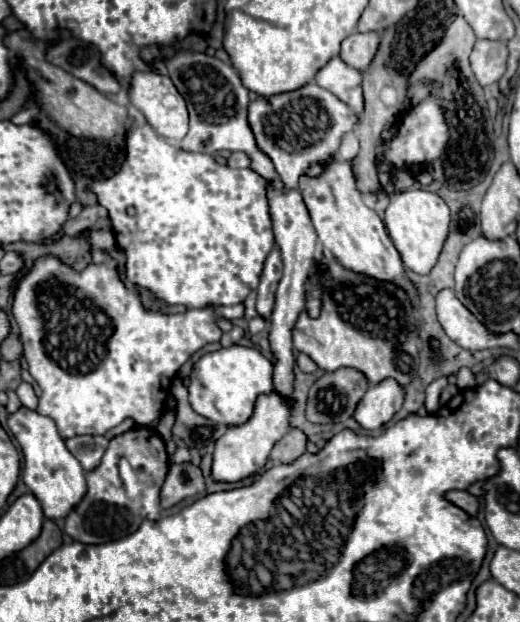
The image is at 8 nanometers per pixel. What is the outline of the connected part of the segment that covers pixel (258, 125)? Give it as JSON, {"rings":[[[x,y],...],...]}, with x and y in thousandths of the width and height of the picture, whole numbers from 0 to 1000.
{"rings":[[[588,135],[565,148],[492,158],[477,174],[477,196],[496,238],[527,260],[550,302],[573,302],[577,280],[612,283],[623,273],[619,264],[646,251],[658,215],[681,209],[688,190],[638,148]]]}

